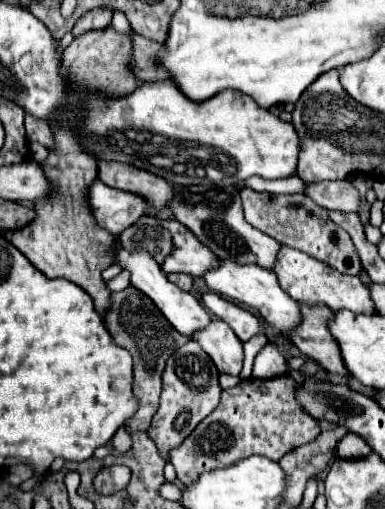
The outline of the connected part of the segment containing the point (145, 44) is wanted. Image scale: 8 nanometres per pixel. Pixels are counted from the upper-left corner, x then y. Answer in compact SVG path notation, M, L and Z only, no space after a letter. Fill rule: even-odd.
M138 33L130 35L132 39L132 59L130 59L130 71L138 81L158 81L166 79L166 73L154 65L154 57L158 49L162 49L160 43L154 43L152 39L146 39Z

